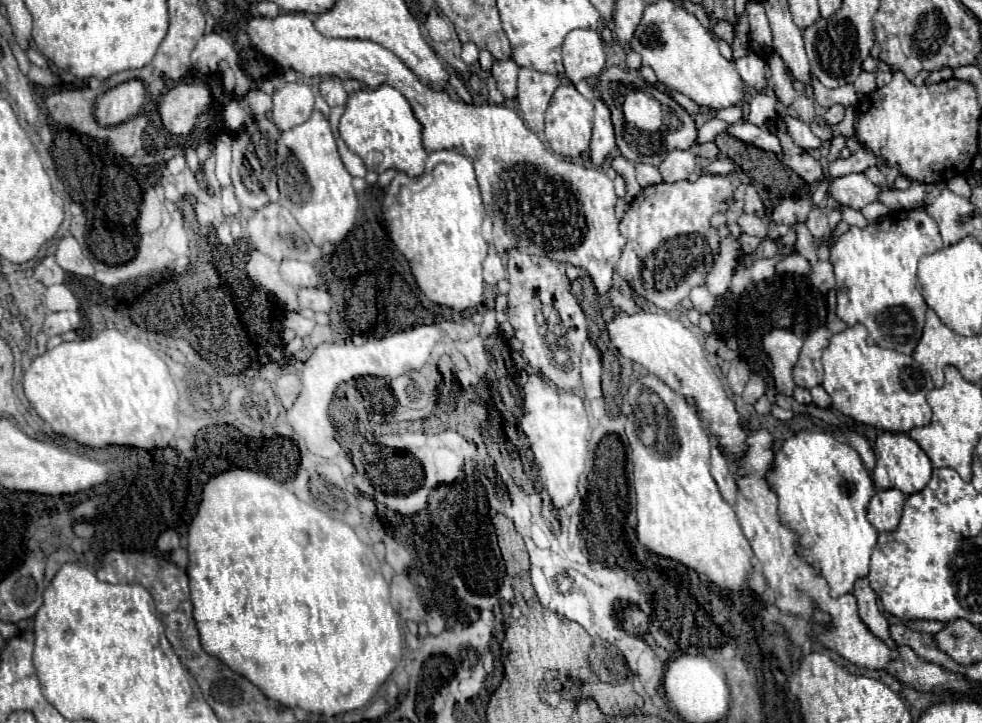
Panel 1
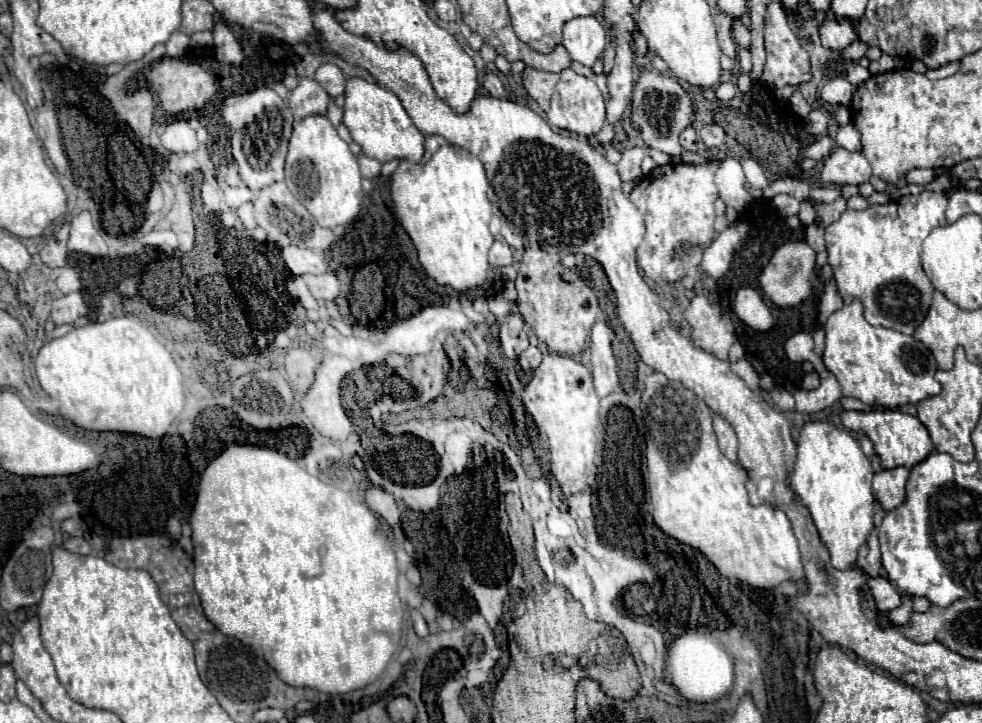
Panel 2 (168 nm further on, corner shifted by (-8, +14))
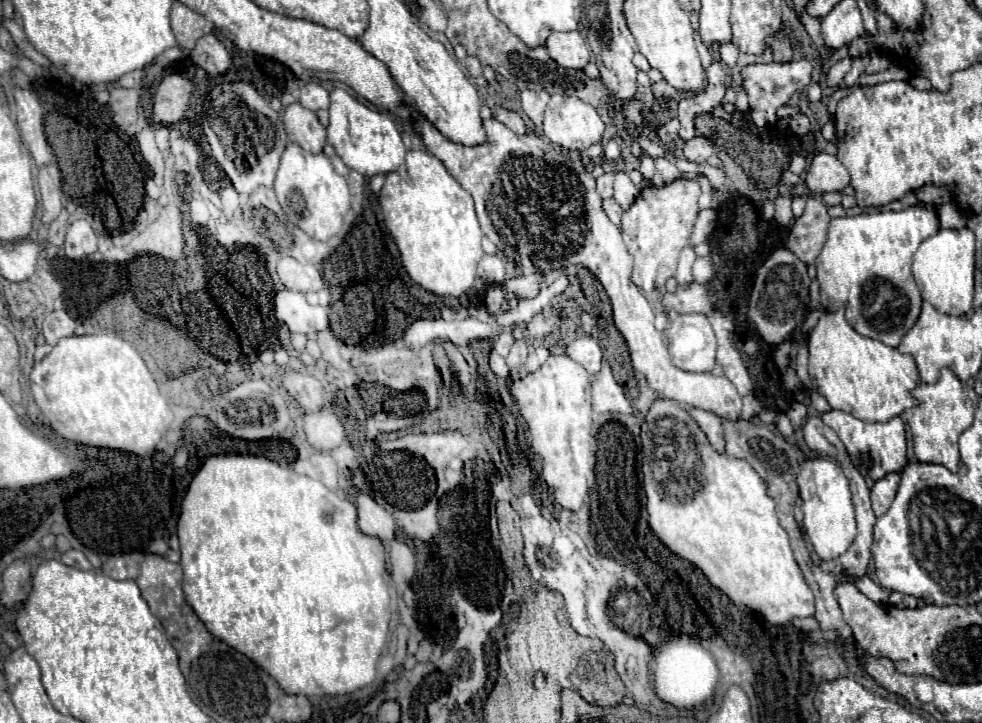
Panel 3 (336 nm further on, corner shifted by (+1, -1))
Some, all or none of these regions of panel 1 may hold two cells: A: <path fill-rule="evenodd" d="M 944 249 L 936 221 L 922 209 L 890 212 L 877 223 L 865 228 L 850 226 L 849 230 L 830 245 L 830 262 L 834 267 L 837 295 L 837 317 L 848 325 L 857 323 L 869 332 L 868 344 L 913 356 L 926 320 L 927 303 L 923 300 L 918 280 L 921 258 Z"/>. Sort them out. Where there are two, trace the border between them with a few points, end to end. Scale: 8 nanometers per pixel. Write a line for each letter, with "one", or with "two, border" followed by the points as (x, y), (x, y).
A: one

